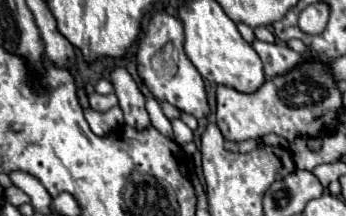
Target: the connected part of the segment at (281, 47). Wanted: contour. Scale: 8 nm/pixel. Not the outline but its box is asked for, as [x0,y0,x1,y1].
[253,40,303,78]

